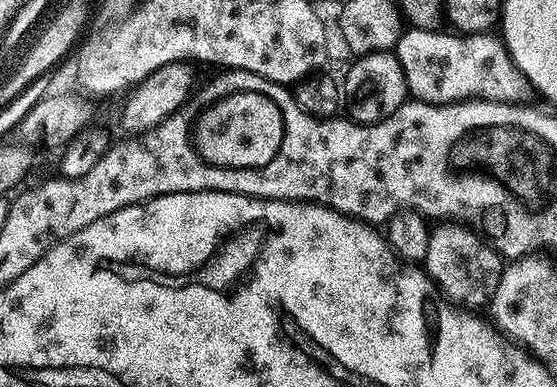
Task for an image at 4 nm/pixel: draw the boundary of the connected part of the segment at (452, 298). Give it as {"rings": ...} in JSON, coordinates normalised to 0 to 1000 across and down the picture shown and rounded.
{"rings":[[[792,576],[770,605],[770,636],[759,677],[759,693],[770,718],[785,736],[785,752],[810,788],[844,804],[862,801],[862,788],[876,791],[889,762],[889,742],[896,742],[896,721],[903,693],[903,667],[876,620],[865,615],[862,599],[828,576]]]}

